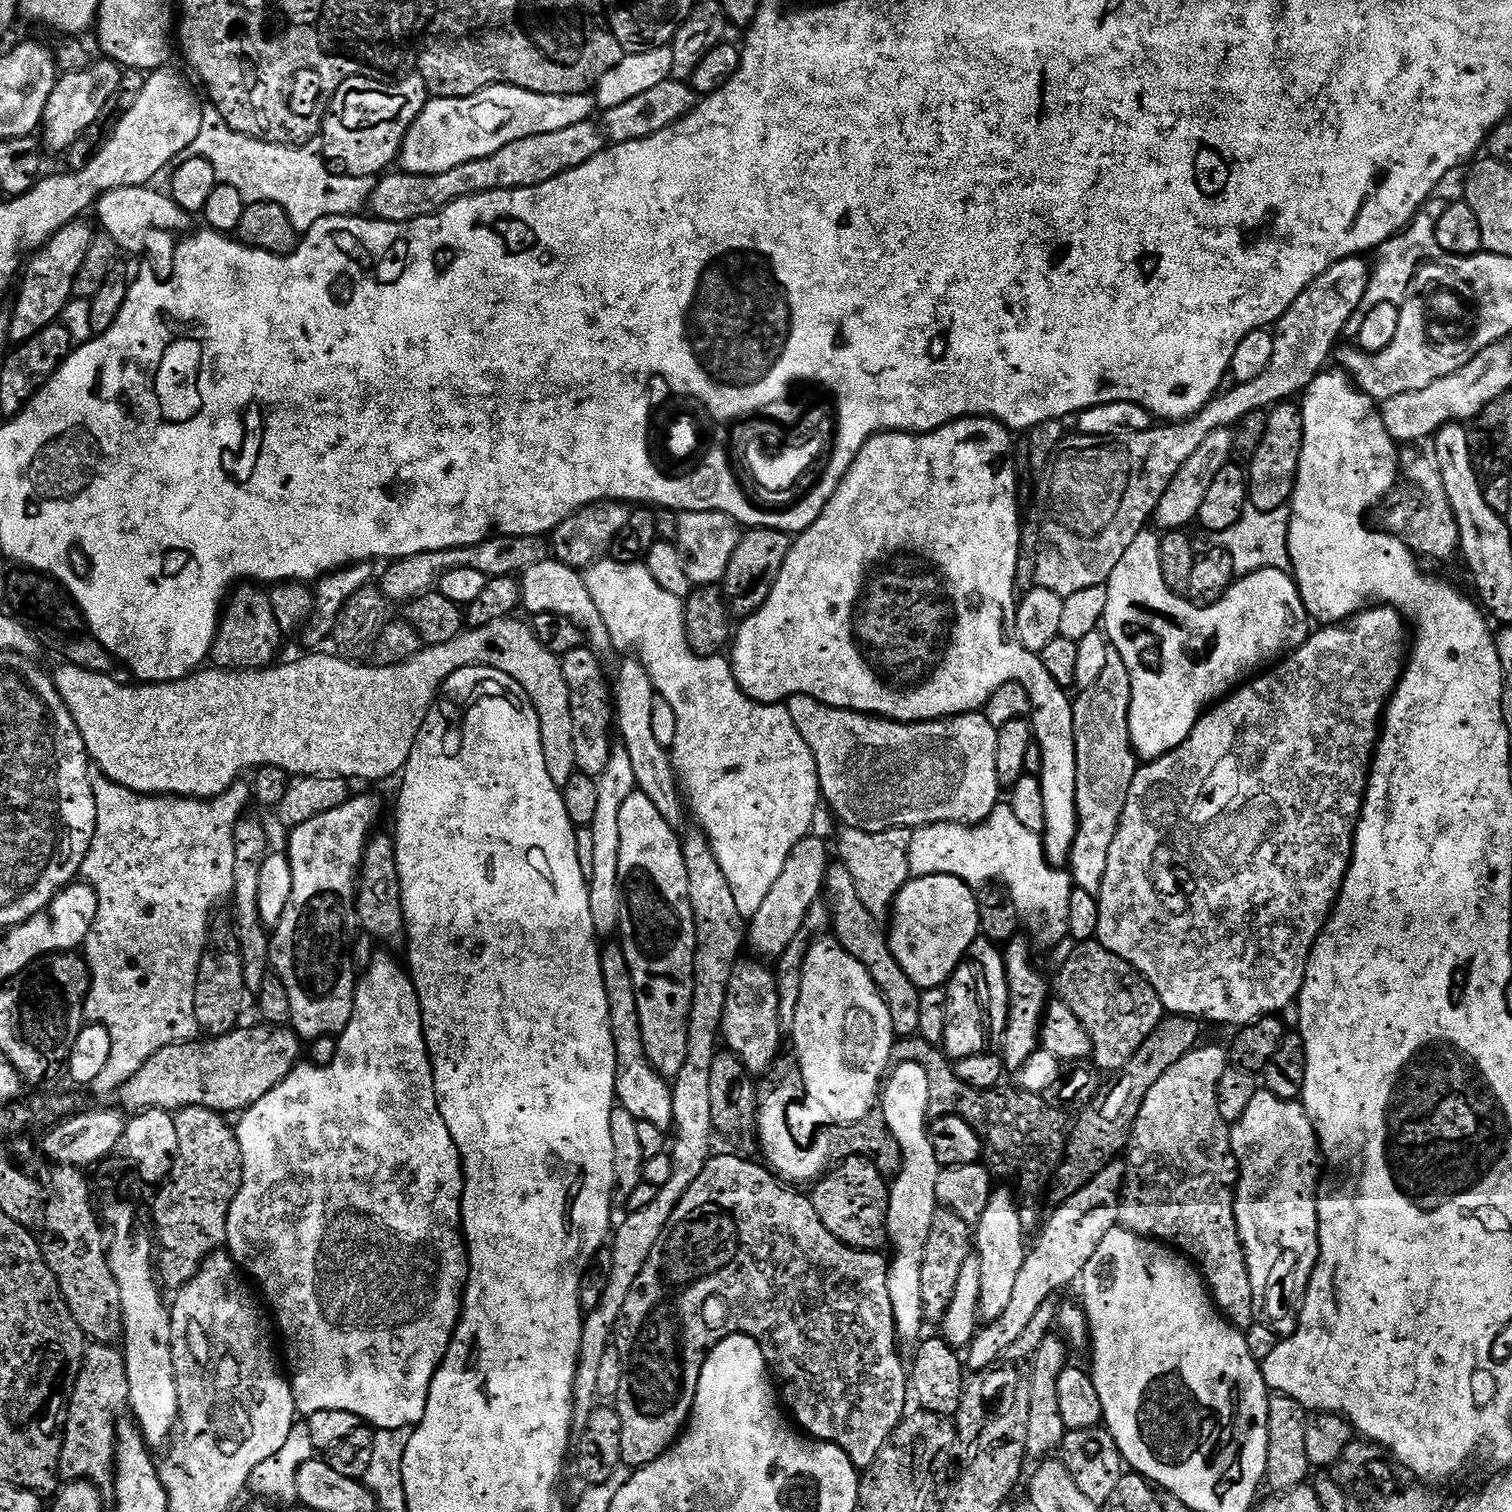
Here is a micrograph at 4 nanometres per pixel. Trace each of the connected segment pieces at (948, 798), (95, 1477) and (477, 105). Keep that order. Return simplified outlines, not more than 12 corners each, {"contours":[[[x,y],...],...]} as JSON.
{"contours":[[[809,696],[786,711],[849,830],[996,811],[980,712],[899,724]],[[106,1342],[84,1364],[62,1420],[59,1475],[111,1485],[124,1353]],[[591,95],[432,98],[398,164],[437,176],[585,123]]]}

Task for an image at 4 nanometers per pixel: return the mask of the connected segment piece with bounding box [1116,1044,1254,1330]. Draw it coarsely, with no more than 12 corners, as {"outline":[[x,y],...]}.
{"outline":[[1197,1046],[1128,1137],[1119,1227],[1179,1250],[1235,1327],[1254,1297]]}

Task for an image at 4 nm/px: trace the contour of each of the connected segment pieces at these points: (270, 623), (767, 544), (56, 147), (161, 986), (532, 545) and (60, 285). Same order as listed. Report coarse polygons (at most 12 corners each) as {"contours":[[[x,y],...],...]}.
{"contours":[[[237,587],[212,643],[211,667],[255,672],[282,633],[267,595]],[[773,528],[741,535],[726,566],[733,617],[766,602],[793,537]],[[100,61],[57,79],[42,144],[67,153],[124,72]],[[103,778],[78,872],[114,958],[82,1008],[115,1093],[199,1037],[237,782],[213,800]],[[493,536],[469,548],[391,561],[378,576],[385,601],[407,606],[450,570],[487,577],[546,560],[539,536]],[[60,228],[27,261],[13,345],[57,323],[94,231]]]}

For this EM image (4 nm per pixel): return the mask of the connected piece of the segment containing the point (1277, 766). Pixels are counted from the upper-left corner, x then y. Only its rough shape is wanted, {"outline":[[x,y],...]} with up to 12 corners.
{"outline":[[1313,631],[1137,767],[1095,939],[1165,1013],[1299,997],[1406,656]]}

